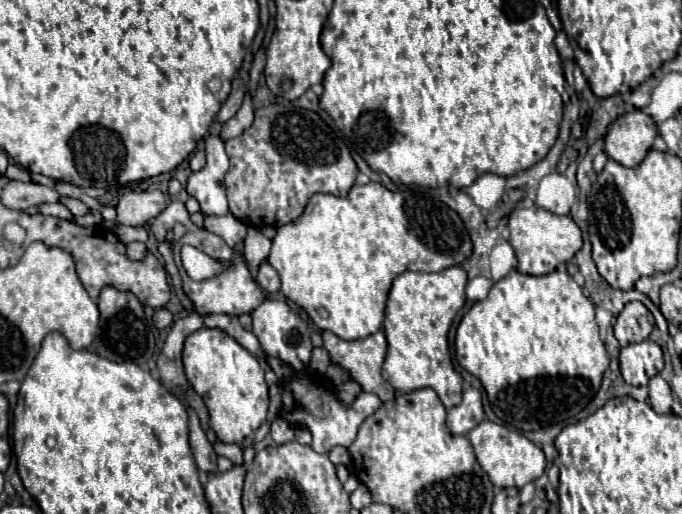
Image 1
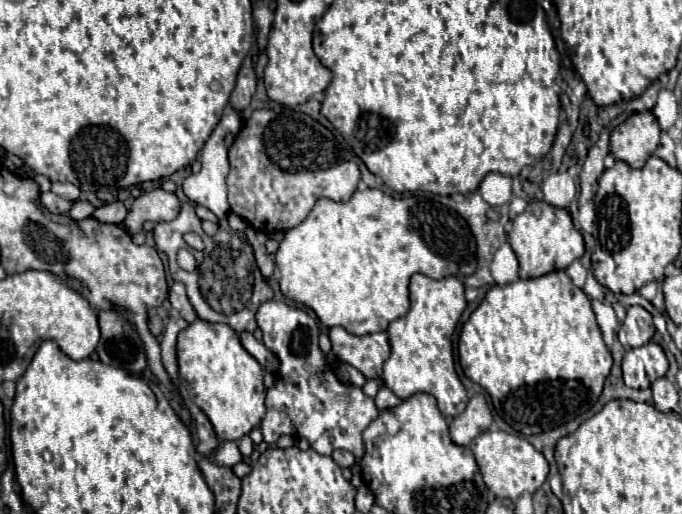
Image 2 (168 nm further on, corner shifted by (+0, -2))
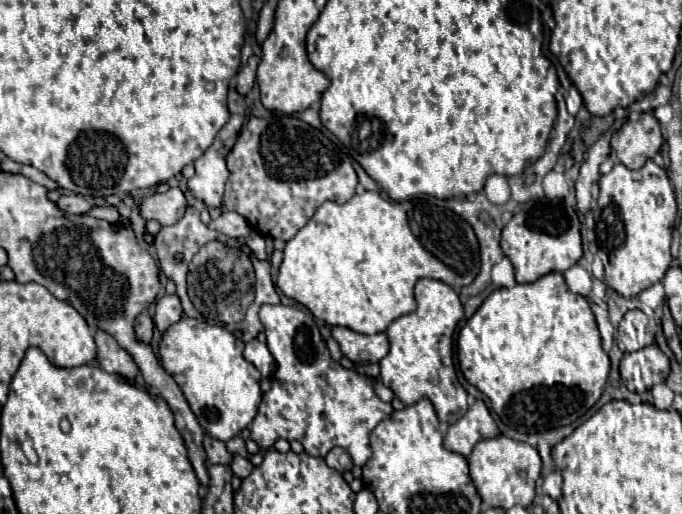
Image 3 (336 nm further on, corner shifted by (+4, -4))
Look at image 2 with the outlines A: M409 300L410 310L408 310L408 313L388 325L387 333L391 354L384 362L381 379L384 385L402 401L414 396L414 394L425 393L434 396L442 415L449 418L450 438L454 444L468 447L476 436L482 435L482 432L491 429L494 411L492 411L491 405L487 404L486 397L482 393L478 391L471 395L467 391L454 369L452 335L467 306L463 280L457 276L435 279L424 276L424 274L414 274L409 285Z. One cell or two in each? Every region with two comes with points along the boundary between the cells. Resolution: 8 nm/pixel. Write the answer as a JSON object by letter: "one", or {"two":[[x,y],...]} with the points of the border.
{"A":{"two":[[470,394],[464,409],[459,414],[449,418]]}}

